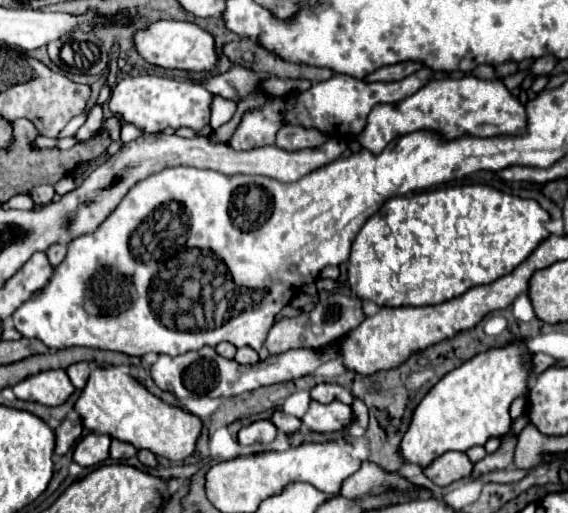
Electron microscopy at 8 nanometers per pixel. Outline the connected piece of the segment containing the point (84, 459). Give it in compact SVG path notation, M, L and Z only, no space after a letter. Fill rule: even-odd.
M90 432L86 434L74 448L74 460L84 466L84 468L92 468L98 466L100 462L104 462L108 458L108 448L110 448L110 436L108 434L98 434L98 432Z

